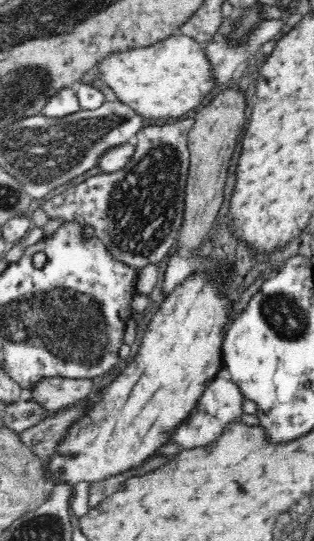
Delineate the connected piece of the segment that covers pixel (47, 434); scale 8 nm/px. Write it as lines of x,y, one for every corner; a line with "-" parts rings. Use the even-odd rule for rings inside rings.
84,403
65,408
57,412
55,416
47,416
29,428
23,428
17,435
21,437
23,445
29,447
35,456
45,462
49,458
49,454
55,452
67,426
77,422
77,418
83,412
85,412

